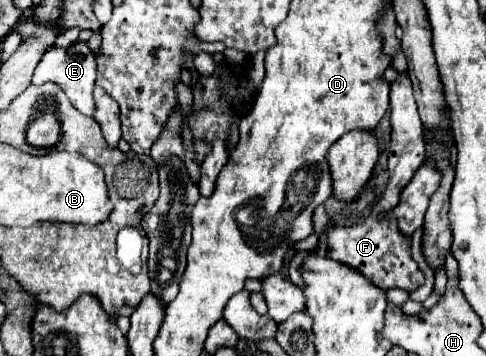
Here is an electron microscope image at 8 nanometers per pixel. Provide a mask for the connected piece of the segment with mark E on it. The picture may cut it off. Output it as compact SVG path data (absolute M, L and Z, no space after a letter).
M71 44L67 50L51 48L47 54L43 54L41 62L37 64L33 72L33 84L43 84L43 82L57 84L81 114L91 116L95 110L95 102L91 100L91 90L95 86L95 66L97 66L95 54L87 48L87 44Z

